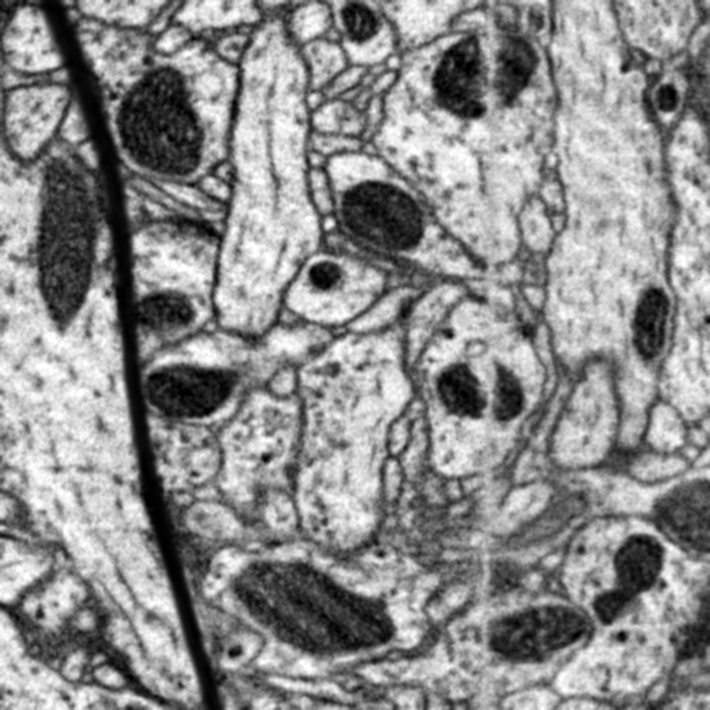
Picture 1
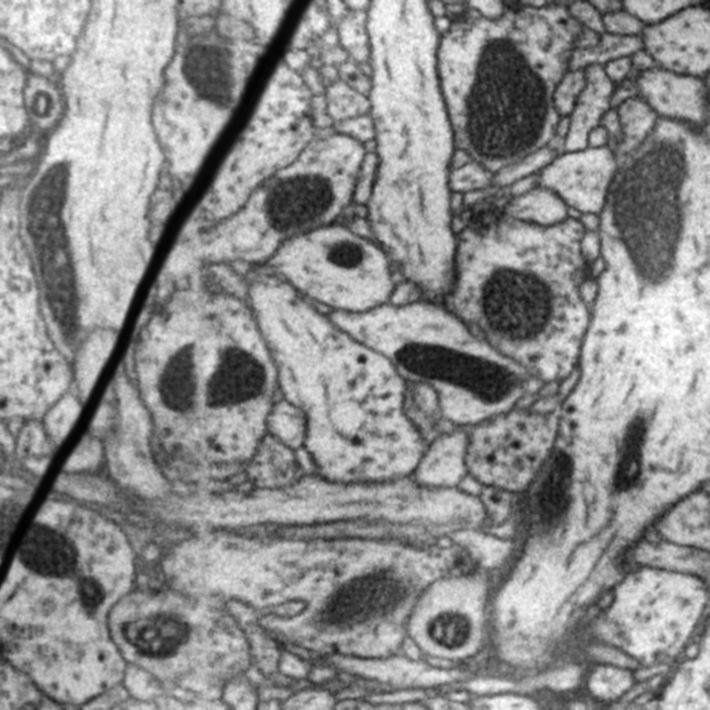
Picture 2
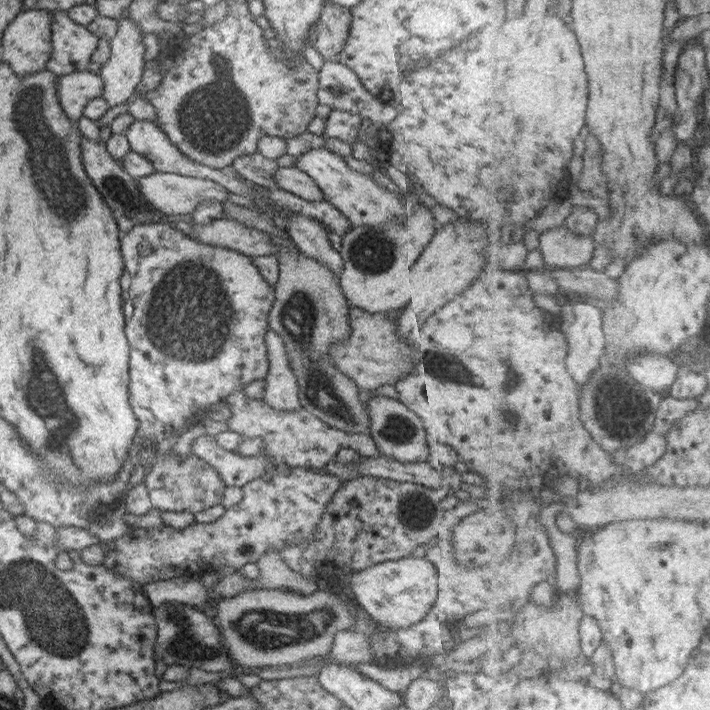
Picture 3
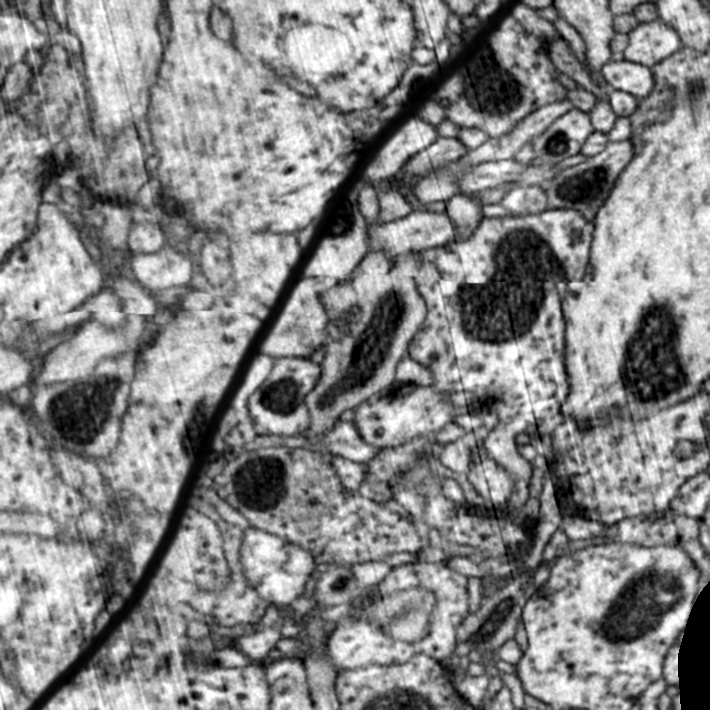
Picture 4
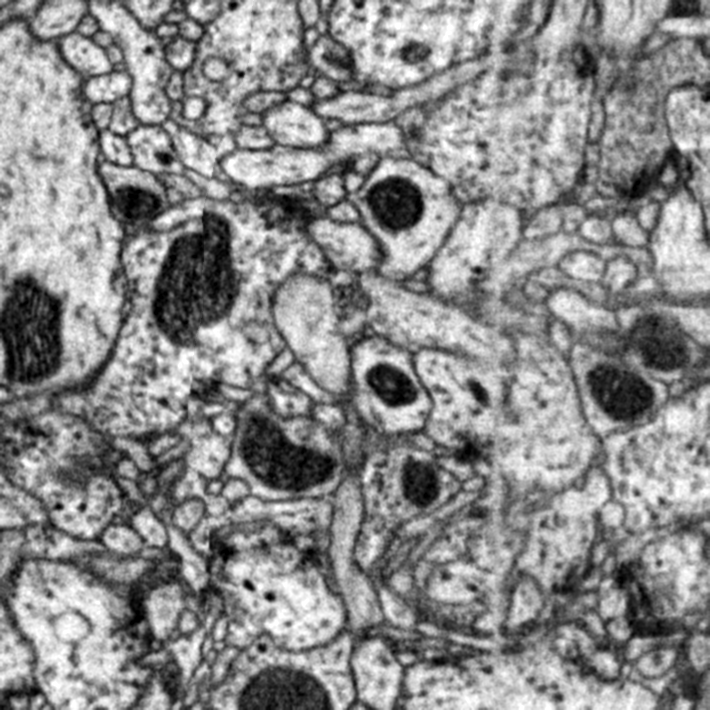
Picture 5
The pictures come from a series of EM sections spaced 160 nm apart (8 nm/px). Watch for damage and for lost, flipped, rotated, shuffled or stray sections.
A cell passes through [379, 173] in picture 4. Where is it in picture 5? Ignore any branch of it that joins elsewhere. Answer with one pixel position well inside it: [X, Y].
[290, 124]

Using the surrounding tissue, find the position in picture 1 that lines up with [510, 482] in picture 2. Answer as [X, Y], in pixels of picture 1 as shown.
[172, 490]

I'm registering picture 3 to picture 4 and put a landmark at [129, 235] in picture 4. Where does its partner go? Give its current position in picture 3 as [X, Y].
[603, 223]

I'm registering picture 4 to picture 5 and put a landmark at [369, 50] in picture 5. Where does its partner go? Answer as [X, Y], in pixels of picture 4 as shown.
[387, 76]

